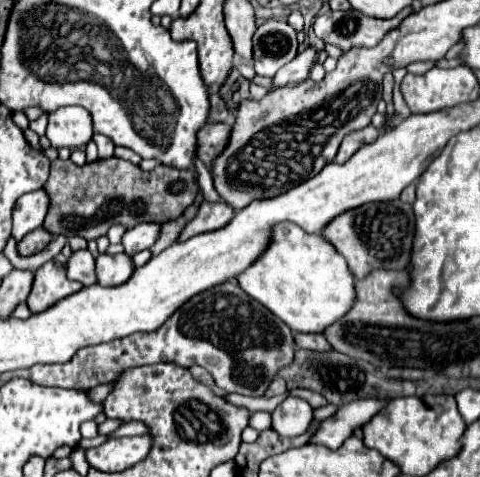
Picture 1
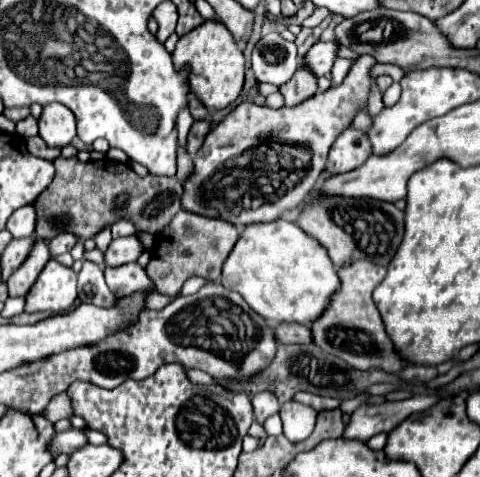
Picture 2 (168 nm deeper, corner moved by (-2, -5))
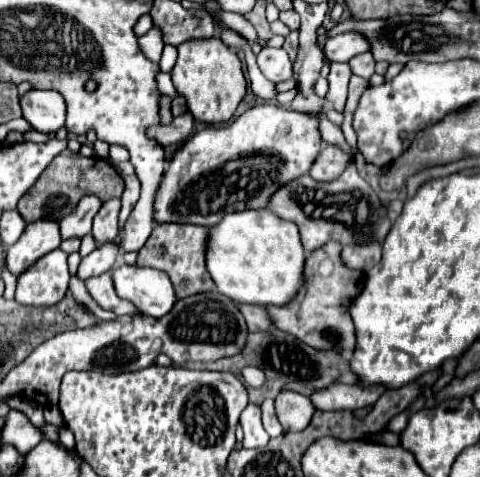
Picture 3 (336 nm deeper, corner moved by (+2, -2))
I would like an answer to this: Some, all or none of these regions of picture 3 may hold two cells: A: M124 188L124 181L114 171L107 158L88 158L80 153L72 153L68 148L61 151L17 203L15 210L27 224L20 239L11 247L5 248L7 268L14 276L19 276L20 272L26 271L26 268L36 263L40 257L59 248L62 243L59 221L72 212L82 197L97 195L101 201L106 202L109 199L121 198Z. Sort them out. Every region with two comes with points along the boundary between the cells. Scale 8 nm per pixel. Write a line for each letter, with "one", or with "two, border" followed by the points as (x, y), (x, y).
A: two, border (58, 222), (49, 218), (39, 218), (27, 223)

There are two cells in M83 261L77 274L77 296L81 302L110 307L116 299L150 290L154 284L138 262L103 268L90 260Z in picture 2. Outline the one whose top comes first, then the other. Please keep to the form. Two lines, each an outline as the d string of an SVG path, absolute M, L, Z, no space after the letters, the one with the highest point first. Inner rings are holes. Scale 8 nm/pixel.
M90 260L83 261L82 269L77 274L78 298L94 306L113 306L117 298L106 285L104 268Z
M138 262L123 266L105 266L105 281L116 298L132 295L137 291L150 290L153 281Z

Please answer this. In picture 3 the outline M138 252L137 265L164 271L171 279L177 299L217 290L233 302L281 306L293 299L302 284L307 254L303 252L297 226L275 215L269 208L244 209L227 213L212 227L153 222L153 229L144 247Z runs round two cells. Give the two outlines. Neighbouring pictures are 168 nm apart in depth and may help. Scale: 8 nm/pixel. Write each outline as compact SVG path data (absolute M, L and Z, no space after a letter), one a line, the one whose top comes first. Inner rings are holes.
M269 208L227 213L220 223L209 227L208 239L205 240L206 269L217 292L237 303L261 306L281 306L288 303L302 284L306 257L297 226L278 217Z
M154 221L152 232L144 247L137 251L137 265L164 271L171 279L178 300L215 290L215 283L212 282L205 264L205 240L208 239L208 229L189 224L158 224Z

